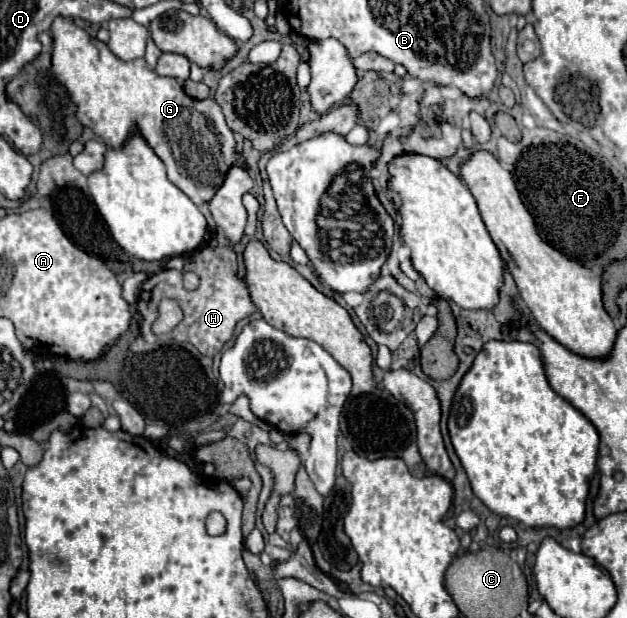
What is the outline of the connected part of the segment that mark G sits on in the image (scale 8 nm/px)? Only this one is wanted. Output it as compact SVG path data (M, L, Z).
M56 17L50 27L52 33L52 77L66 87L70 101L76 105L76 119L92 129L108 147L120 147L128 137L130 131L136 129L146 137L154 153L164 161L168 169L168 179L184 191L196 205L202 205L212 199L216 189L222 185L226 171L234 165L236 159L236 143L234 135L228 129L224 115L214 99L192 99L184 93L182 85L174 77L160 77L148 65L146 59L134 61L120 61L106 43L90 37L82 27L74 25L66 17Z

